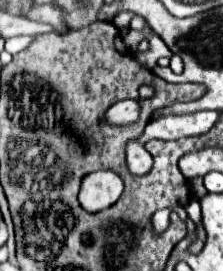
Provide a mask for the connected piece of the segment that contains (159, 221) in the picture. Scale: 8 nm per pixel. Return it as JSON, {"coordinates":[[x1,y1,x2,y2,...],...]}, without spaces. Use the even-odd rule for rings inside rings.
{"coordinates":[[163,209,154,213,152,216,154,233,158,235,160,233,163,233,168,228,167,221,169,221,171,211,172,209]]}

